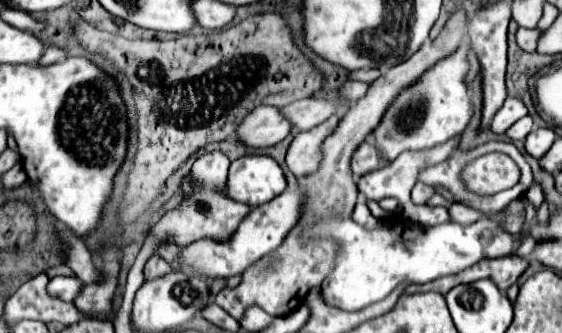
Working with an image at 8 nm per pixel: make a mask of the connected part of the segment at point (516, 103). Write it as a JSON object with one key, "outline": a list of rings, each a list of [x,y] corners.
{"outline":[[[507,97],[503,107],[495,113],[493,123],[491,123],[491,131],[495,133],[505,133],[515,121],[519,121],[521,117],[527,115],[527,107],[519,97]]]}

